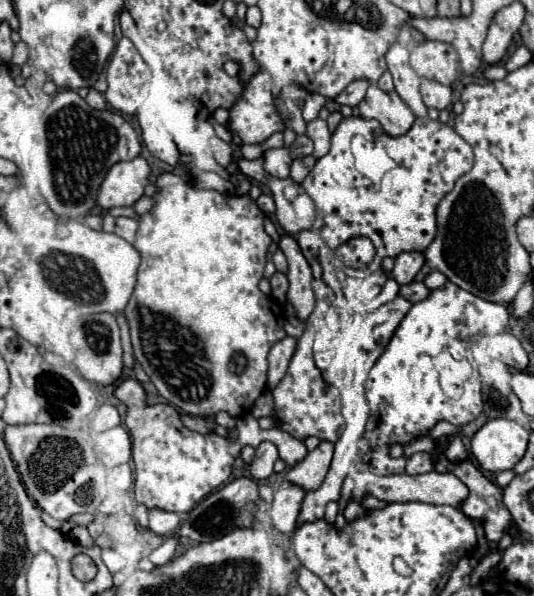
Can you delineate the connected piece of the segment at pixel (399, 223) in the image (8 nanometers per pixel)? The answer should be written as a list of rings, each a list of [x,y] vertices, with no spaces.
[[[343,119],[331,137],[329,153],[317,159],[313,171],[309,171],[301,187],[315,201],[319,211],[313,231],[317,231],[333,251],[359,235],[373,241],[377,255],[367,267],[367,273],[373,273],[381,267],[385,257],[397,257],[405,251],[425,251],[429,247],[437,231],[437,203],[453,189],[455,181],[473,167],[473,149],[453,131],[451,125],[433,119],[415,119],[413,127],[405,135],[385,135],[385,149],[389,157],[409,171],[395,171],[391,185],[387,177],[387,181],[381,183],[381,189],[375,191],[373,183],[365,179],[353,165],[351,139],[357,133],[373,135],[383,141],[383,129],[375,119]]]

